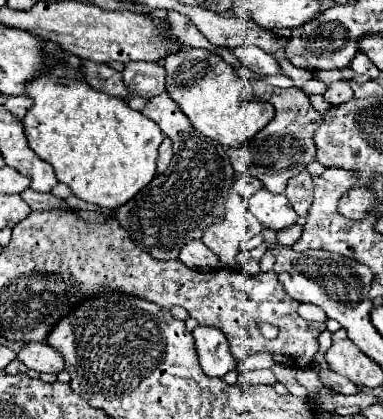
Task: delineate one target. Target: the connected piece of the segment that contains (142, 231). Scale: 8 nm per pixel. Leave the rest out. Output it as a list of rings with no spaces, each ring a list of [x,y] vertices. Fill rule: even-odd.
[[[168,94],[150,98],[142,114],[152,118],[174,142],[174,160],[170,160],[164,176],[156,176],[132,200],[116,208],[116,220],[140,250],[146,250],[156,260],[176,260],[186,242],[200,238],[202,230],[210,226],[216,216],[224,216],[224,202],[236,172],[224,148],[202,134],[198,136]]]

